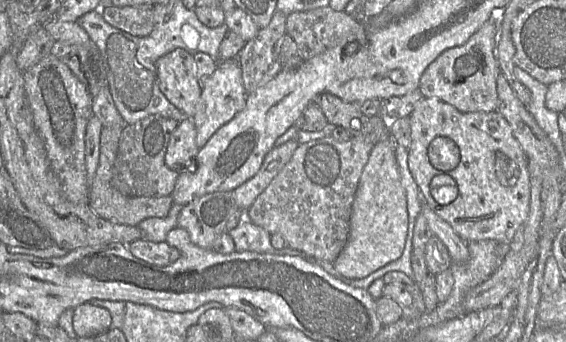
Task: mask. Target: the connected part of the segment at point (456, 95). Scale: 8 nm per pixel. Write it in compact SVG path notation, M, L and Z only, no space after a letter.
M495 19L484 23L463 45L444 51L423 72L419 91L424 97L440 99L461 112L497 111L499 97L497 78L501 73L496 45L498 24Z

